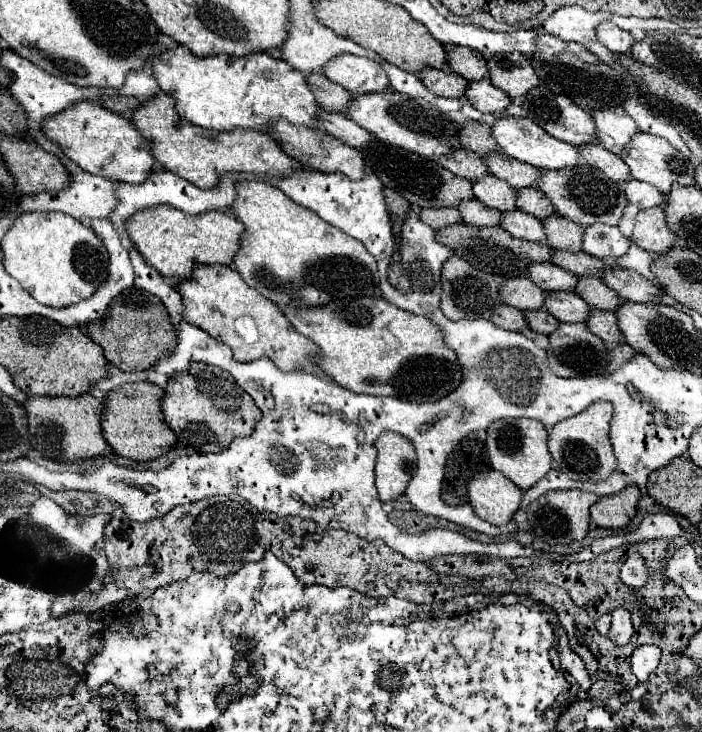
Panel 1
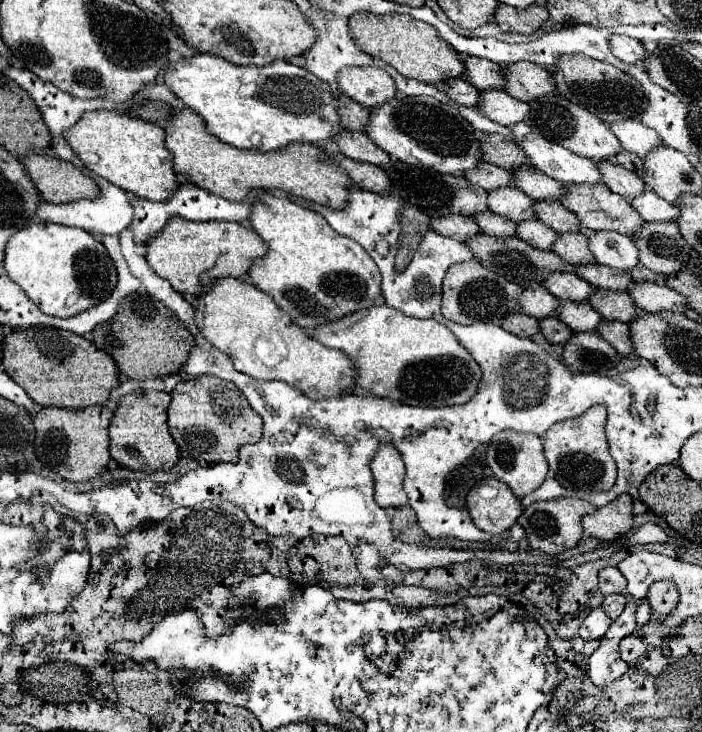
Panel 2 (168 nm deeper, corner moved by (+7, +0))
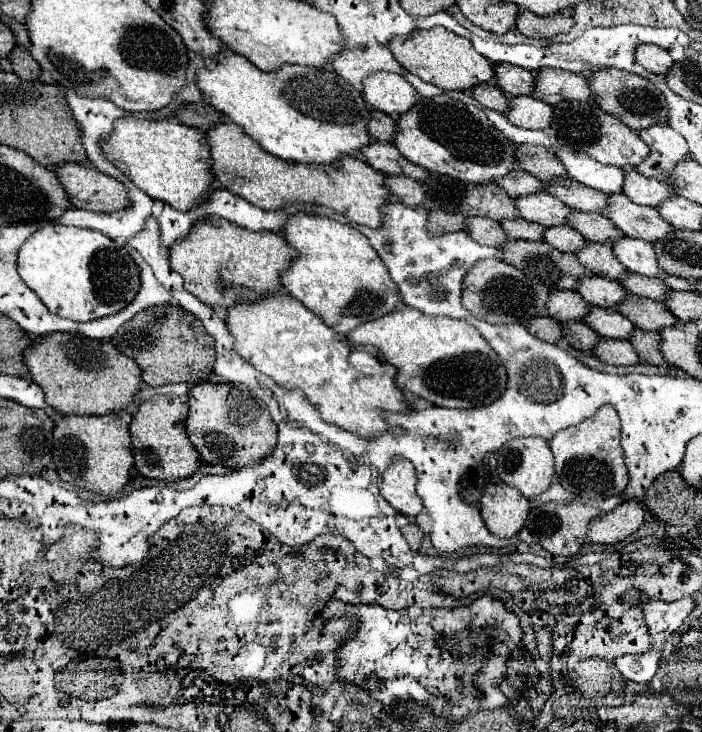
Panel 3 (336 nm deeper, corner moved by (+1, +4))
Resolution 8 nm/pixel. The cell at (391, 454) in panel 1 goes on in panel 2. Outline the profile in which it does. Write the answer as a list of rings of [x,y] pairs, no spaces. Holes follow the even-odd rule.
[[[381,445],[371,461],[375,477],[375,501],[379,507],[405,507],[407,495],[403,491],[405,467],[399,451],[393,445]]]

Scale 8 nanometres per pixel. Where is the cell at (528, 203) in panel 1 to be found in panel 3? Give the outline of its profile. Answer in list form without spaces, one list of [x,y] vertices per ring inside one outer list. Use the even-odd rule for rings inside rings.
[[[571,211],[567,217],[567,223],[579,231],[587,241],[599,241],[599,243],[613,243],[615,239],[623,237],[619,229],[605,219],[601,213],[579,213]]]

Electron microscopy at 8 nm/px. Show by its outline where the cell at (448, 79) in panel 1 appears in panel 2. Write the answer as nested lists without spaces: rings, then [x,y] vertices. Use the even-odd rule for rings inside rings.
[[[449,79],[443,83],[443,91],[459,105],[467,105],[467,107],[475,107],[479,105],[479,97],[481,93],[469,83],[469,81],[463,81],[463,79]]]

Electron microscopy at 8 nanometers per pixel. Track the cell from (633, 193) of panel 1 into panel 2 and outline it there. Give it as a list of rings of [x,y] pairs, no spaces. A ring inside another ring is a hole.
[[[647,191],[631,201],[631,205],[637,209],[637,213],[647,221],[647,223],[657,223],[657,221],[677,221],[679,219],[679,207],[675,203],[669,203],[655,195],[653,191]]]

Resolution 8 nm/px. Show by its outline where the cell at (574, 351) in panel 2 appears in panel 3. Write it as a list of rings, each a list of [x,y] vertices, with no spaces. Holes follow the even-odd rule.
[[[599,339],[593,347],[593,357],[609,365],[635,365],[639,363],[639,355],[625,339]]]

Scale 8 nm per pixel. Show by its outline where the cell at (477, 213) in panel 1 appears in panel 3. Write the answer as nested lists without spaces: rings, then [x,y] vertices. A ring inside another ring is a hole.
[[[515,217],[515,219],[501,219],[499,221],[505,235],[511,237],[511,239],[525,239],[525,241],[541,241],[541,235],[543,235],[543,227],[539,223],[531,223],[531,221],[525,221],[521,217]]]

